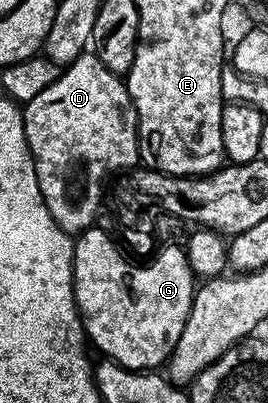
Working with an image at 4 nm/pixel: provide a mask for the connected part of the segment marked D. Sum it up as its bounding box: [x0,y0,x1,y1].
[23,54,140,232]

